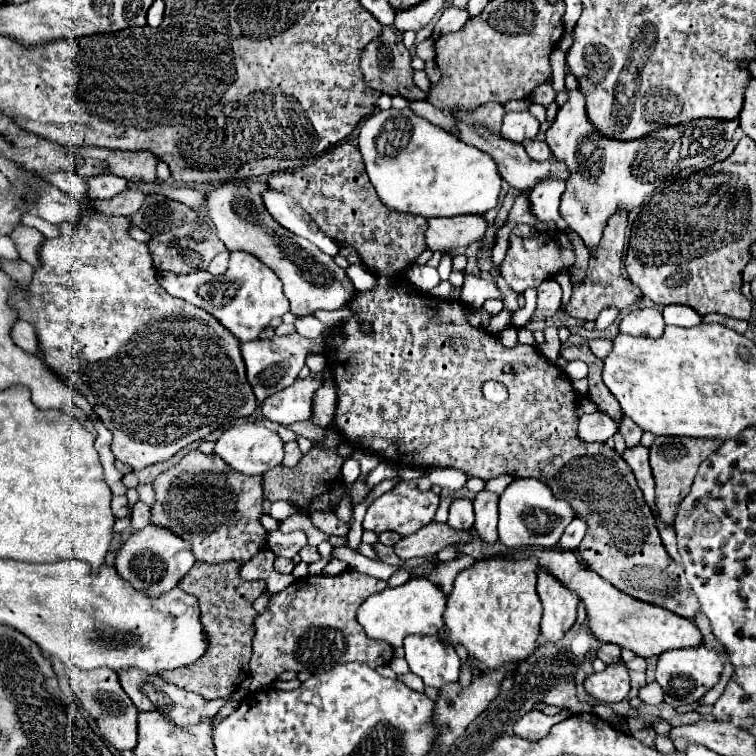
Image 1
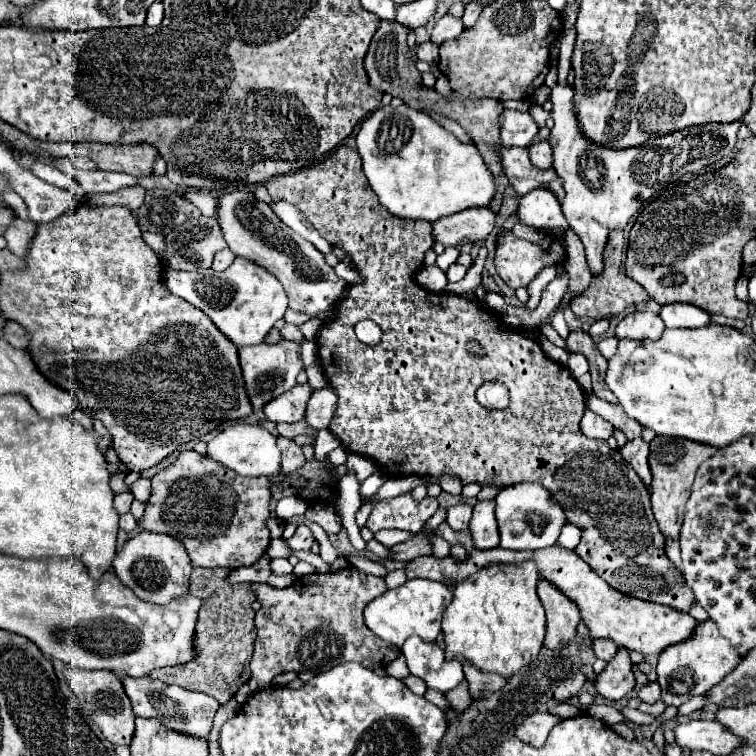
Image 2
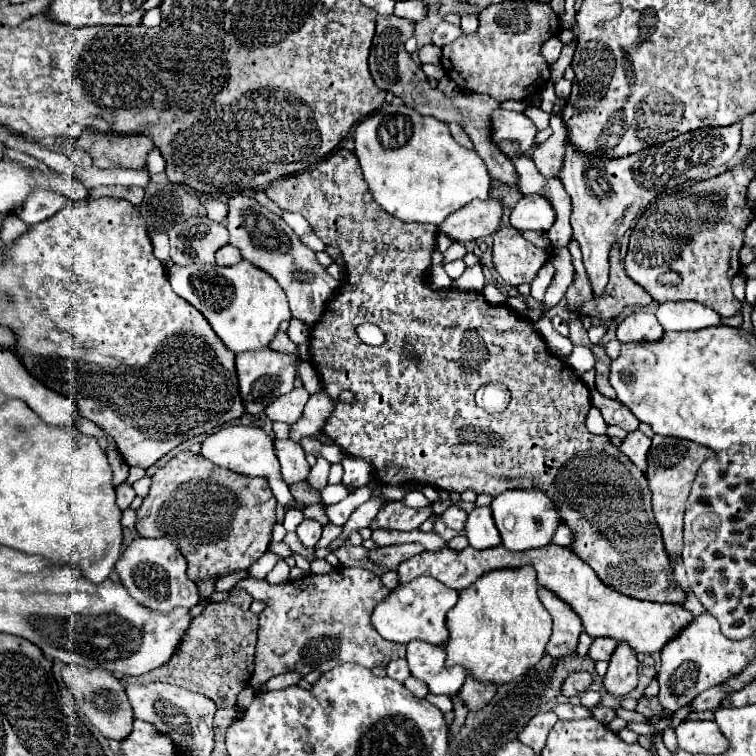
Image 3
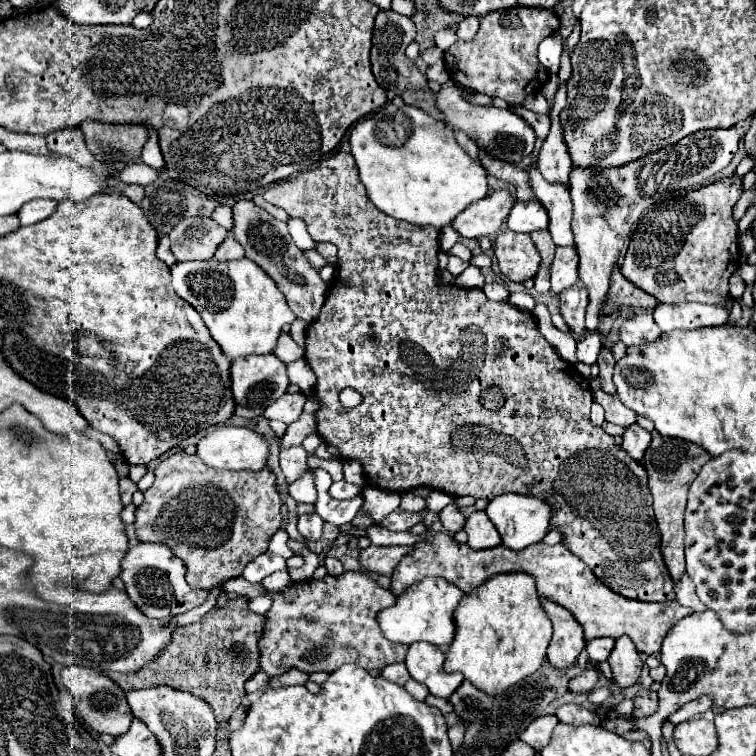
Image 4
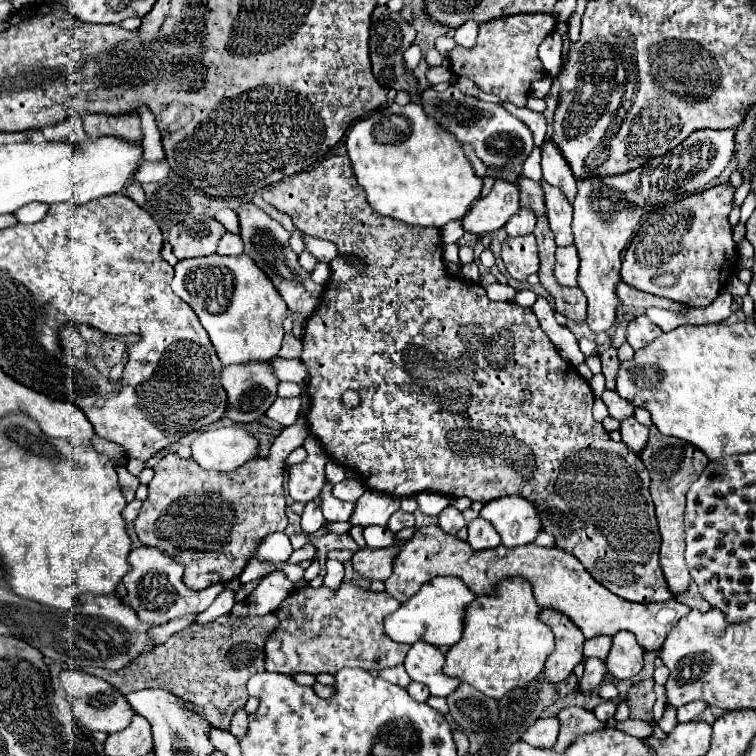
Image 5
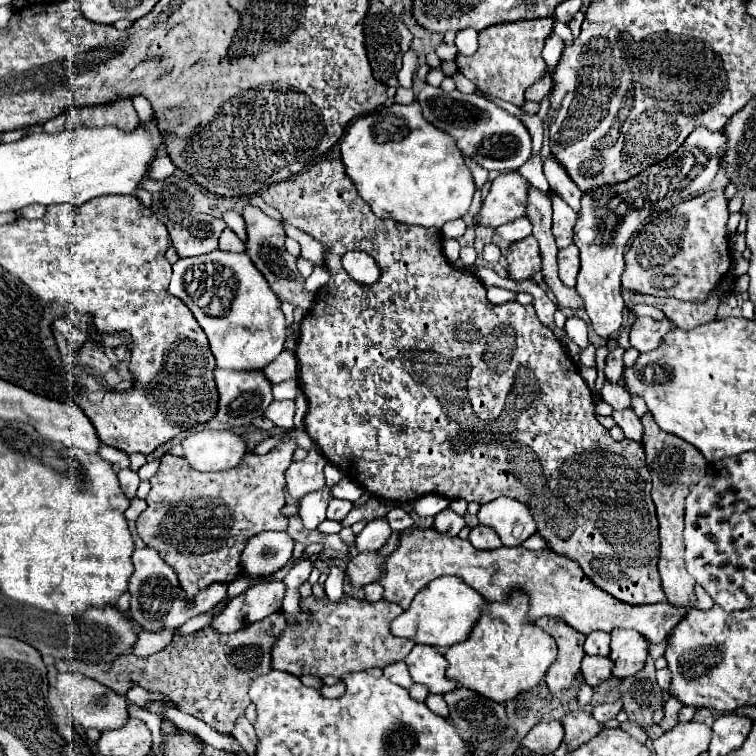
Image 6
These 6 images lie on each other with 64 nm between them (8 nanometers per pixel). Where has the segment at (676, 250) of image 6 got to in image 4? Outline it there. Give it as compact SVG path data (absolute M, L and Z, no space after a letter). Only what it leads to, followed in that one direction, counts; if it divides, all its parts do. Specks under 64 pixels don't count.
M724 178L700 190L664 196L664 200L660 200L660 224L638 224L632 232L628 254L620 266L624 278L666 304L720 304L730 294L728 278L738 270L738 224L732 220L732 206L742 194L740 186L740 178Z

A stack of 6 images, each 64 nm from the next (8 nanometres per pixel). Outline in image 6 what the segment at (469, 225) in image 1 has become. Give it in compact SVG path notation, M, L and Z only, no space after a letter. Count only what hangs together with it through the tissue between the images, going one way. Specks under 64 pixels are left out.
M506 172L494 178L486 200L482 202L478 224L498 228L526 216L530 182L518 172Z

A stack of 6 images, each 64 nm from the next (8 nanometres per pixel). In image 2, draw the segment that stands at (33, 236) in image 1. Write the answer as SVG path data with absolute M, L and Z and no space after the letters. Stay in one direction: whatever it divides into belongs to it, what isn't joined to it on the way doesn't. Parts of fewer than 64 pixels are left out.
M14 218L14 222L4 232L4 238L8 242L8 250L12 254L16 254L16 256L24 256L34 232L36 232L36 224L34 222L28 222L28 220L22 220L22 218Z

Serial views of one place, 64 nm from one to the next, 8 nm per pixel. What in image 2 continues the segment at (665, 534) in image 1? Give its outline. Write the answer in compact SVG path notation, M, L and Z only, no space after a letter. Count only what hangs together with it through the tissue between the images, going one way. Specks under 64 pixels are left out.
M666 540L666 554L668 554L668 558L670 558L670 562L672 562L674 566L678 568L682 566L682 560L680 560L680 546L678 546L678 542L674 542L674 540Z

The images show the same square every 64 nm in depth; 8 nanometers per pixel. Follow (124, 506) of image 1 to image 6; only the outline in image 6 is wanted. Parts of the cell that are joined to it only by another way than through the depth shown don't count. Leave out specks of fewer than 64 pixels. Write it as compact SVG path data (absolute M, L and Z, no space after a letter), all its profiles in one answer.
M120 470L120 472L118 472L118 478L120 478L120 486L122 486L124 494L126 494L128 498L134 498L134 496L136 496L138 482L140 482L138 474L132 472L132 470Z

